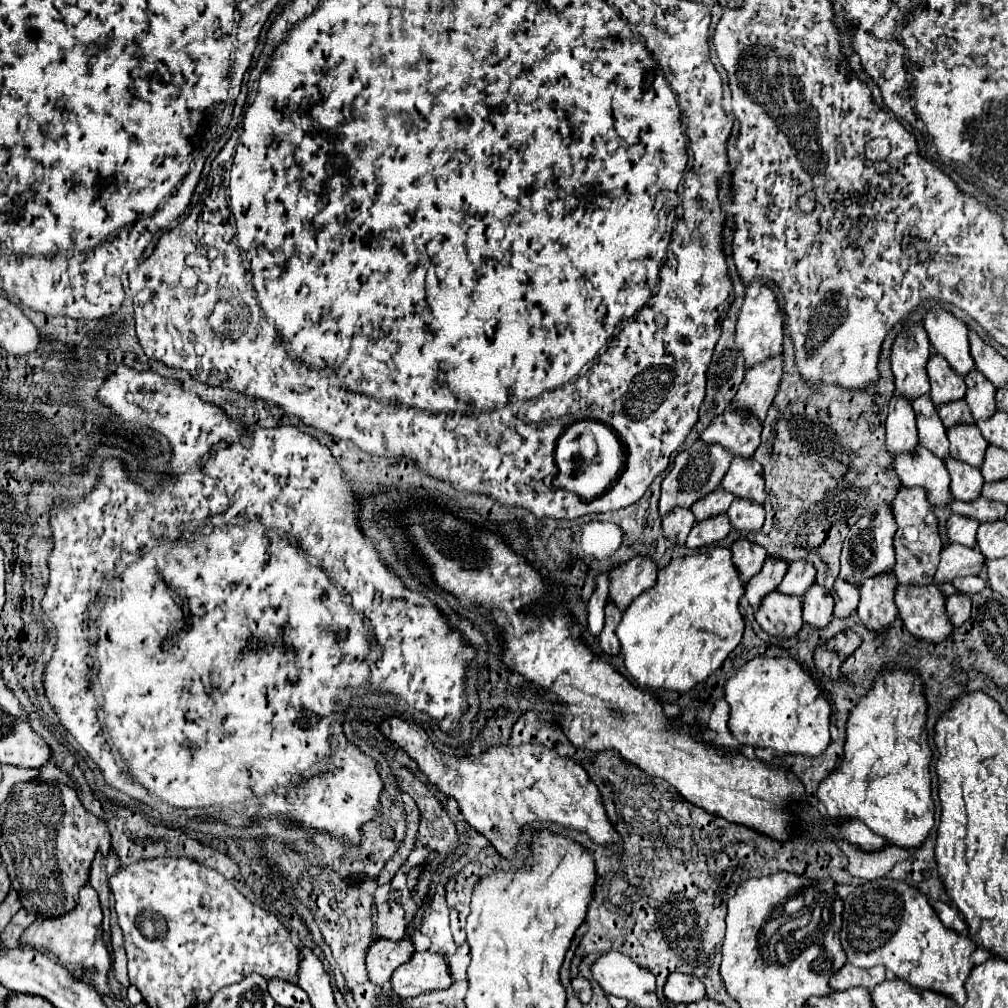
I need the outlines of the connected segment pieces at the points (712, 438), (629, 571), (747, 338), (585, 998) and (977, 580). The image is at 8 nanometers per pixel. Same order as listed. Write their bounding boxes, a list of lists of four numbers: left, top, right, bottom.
[[701,410,761,458],[609,558,657,610],[735,284,783,370],[571,976,593,1004],[953,576,987,596]]

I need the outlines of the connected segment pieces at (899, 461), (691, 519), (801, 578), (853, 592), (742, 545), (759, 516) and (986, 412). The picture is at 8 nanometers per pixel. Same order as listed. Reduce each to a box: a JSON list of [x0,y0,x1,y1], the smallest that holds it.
[[895,446,953,508],[663,508,695,546],[779,562,815,598],[831,580,859,618],[731,540,767,584],[727,498,765,532],[965,370,995,420]]

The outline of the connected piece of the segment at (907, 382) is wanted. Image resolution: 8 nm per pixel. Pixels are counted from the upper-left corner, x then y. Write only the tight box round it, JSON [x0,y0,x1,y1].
[891,324,931,402]

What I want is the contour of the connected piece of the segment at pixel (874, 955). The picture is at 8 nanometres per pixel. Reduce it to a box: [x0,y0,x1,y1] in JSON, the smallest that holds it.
[841,880,977,1006]

